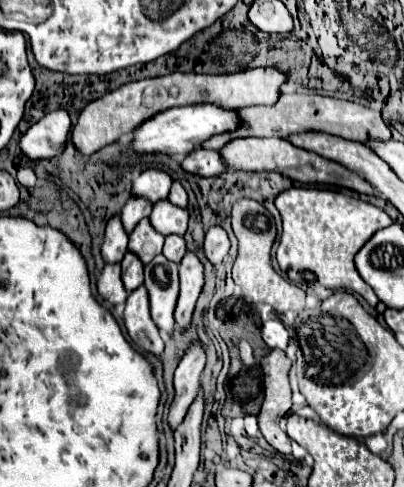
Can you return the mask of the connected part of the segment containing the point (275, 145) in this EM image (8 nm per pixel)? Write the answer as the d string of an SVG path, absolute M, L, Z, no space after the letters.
M270 137L270 139L234 139L230 141L222 151L220 155L224 157L224 163L228 167L234 167L234 169L242 169L242 171L274 171L274 173L280 173L292 181L300 181L300 183L320 183L320 185L336 185L336 187L346 187L346 189L352 189L356 193L364 193L364 195L378 195L374 191L374 187L362 179L358 173L352 173L344 167L340 167L338 163L330 161L330 159L324 159L312 151L306 151L306 149L300 149L296 145L292 145L290 141L286 139L278 139L278 137Z

